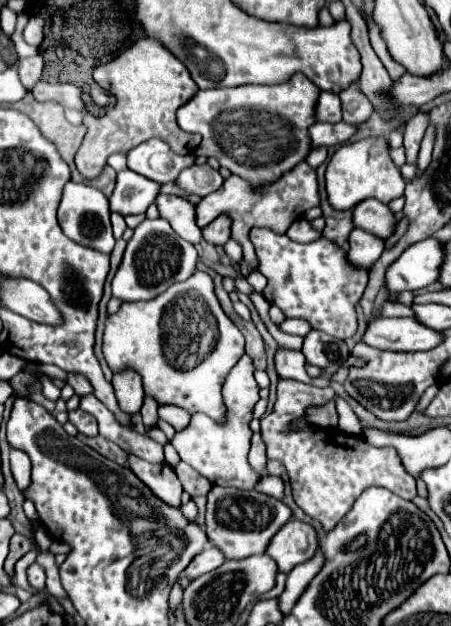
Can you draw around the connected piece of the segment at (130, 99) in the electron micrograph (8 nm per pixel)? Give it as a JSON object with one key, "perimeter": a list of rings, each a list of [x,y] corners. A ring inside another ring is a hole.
{"perimeter":[[[138,39],[134,45],[130,45],[122,55],[116,59],[98,65],[94,69],[94,81],[116,97],[116,105],[106,111],[102,117],[94,117],[84,109],[84,103],[80,99],[80,91],[76,85],[70,83],[36,83],[32,89],[34,99],[40,103],[54,101],[62,103],[64,109],[78,109],[84,113],[84,145],[75,155],[75,164],[84,179],[94,179],[102,173],[106,167],[106,159],[112,153],[130,153],[134,147],[144,143],[146,139],[158,137],[164,139],[178,155],[190,155],[200,145],[200,135],[192,135],[182,131],[176,125],[176,109],[184,105],[196,91],[196,83],[190,79],[188,69],[162,47],[156,39]]]}

